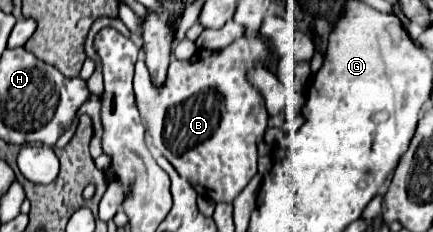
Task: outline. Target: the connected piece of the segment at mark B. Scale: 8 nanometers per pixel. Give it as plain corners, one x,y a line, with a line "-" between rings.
238,38
224,50
210,52
198,50
190,60
172,60
168,76
162,86
154,86
143,60
138,60
134,70
134,96
136,106
146,128
148,146
160,150
160,154
174,166
174,170
192,184
192,188
214,202
234,202
242,188
256,174
256,146
266,132
266,108
262,96
246,80
246,70
254,64
262,64
270,54
270,48
260,38

